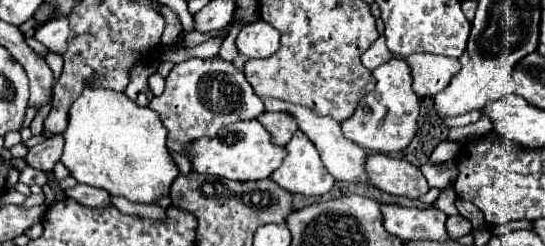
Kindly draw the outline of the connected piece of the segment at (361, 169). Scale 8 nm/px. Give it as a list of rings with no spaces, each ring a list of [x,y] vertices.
[[[265,98],[265,110],[269,112],[289,112],[297,118],[297,124],[299,128],[311,138],[311,142],[317,146],[319,154],[321,154],[321,160],[325,164],[325,168],[333,174],[335,180],[345,180],[345,182],[359,182],[359,184],[371,184],[369,182],[369,176],[367,176],[367,170],[365,170],[365,162],[367,162],[367,154],[363,148],[359,148],[357,144],[353,144],[351,140],[347,140],[341,132],[341,124],[331,120],[331,118],[321,118],[321,116],[315,116],[315,112],[311,112],[309,108],[297,108],[295,104],[287,104],[287,102],[281,102],[281,100],[273,100],[273,98]]]

